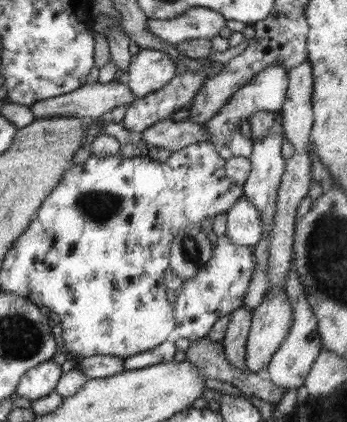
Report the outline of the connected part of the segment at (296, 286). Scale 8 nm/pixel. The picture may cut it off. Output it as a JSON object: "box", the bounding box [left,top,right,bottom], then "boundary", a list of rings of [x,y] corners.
{"box":[264,251,322,392],"boundary":[[[293,251],[292,271],[288,274],[288,279],[284,287],[288,299],[291,300],[291,305],[295,313],[295,319],[292,323],[292,328],[288,332],[284,344],[279,350],[273,354],[272,361],[268,363],[264,374],[275,383],[275,385],[285,387],[289,390],[299,390],[302,392],[302,385],[305,382],[307,373],[315,363],[319,352],[322,349],[322,340],[318,333],[318,321],[307,302],[303,285],[299,280],[297,271],[294,268],[295,251]]]}

